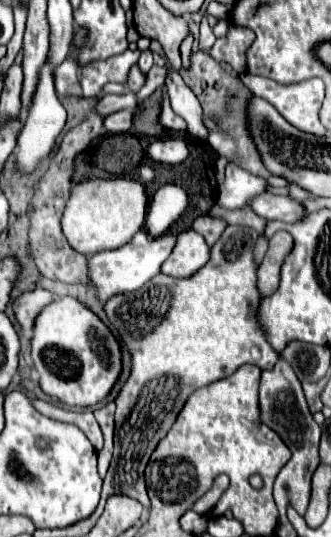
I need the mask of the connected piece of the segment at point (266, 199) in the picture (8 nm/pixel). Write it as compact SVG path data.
M264 194L262 198L252 200L252 210L266 220L282 220L282 222L300 222L308 216L306 206L292 196L274 196Z

